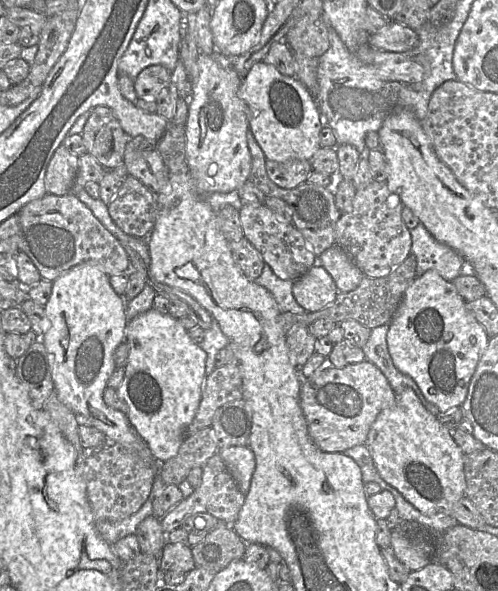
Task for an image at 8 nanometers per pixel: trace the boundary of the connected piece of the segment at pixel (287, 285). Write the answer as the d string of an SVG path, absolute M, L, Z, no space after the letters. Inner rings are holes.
M264 264L262 274L254 282L271 293L281 313L305 314L309 312L297 303L293 295L295 281L280 279L268 264Z

